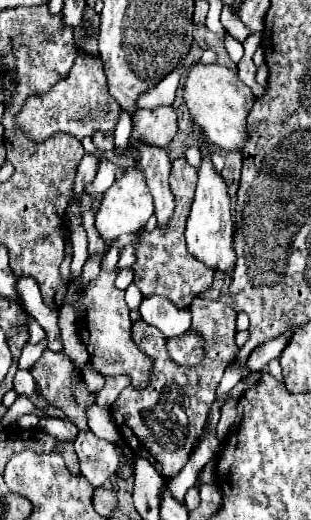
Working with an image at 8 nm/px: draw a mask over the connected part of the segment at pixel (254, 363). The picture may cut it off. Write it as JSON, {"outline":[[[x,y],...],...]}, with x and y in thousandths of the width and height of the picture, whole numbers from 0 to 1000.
{"outline":[[[910,640],[910,644],[897,644],[891,652],[833,663],[833,667],[807,679],[807,687],[801,687],[801,694],[794,694],[794,710],[801,710],[807,717],[846,713],[852,702],[859,702],[871,690],[891,690],[891,687],[904,683],[910,667],[923,663],[923,652],[929,652],[929,640]]]}

